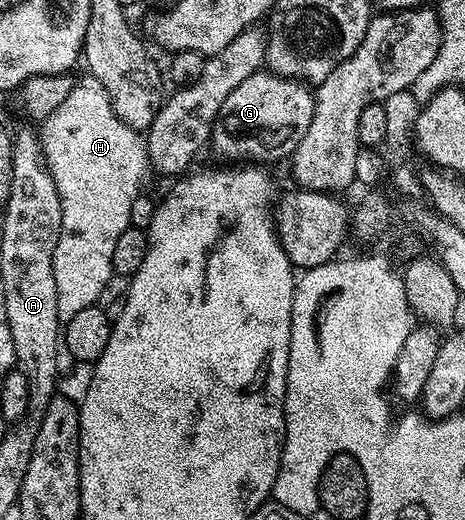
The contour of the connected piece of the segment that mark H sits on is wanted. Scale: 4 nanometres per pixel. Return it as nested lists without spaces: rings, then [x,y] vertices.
[[[84,75],[81,81],[77,80],[73,84],[70,95],[66,95],[66,99],[58,106],[58,111],[54,111],[39,126],[38,136],[44,152],[44,161],[48,164],[48,170],[54,179],[54,187],[58,187],[58,199],[62,205],[62,227],[58,235],[58,247],[54,247],[54,283],[58,287],[58,319],[61,323],[65,323],[78,314],[78,311],[95,306],[100,301],[98,299],[103,295],[108,280],[113,280],[112,260],[114,259],[114,247],[118,243],[118,235],[122,235],[122,231],[126,231],[132,225],[130,207],[134,204],[134,199],[141,196],[143,189],[140,188],[143,187],[144,180],[150,177],[148,143],[142,136],[141,130],[131,129],[122,119],[118,119],[110,103],[110,95],[104,90],[102,83],[98,83],[98,79],[94,79],[91,75]]]

